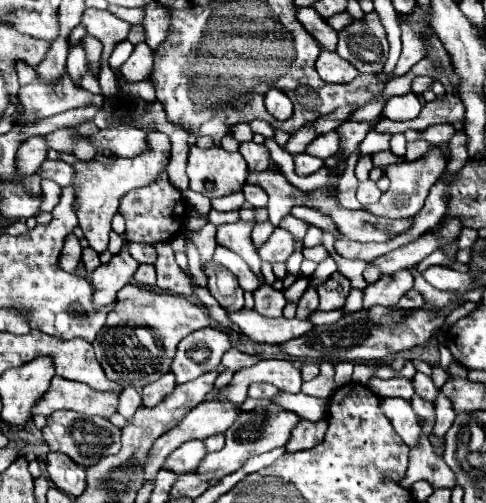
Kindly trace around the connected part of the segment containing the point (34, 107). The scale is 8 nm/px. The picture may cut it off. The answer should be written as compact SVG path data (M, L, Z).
M68 76L60 82L60 84L42 84L40 78L36 78L32 84L28 86L22 86L16 94L16 106L22 108L20 114L16 114L16 124L24 124L24 122L32 122L32 120L40 120L40 118L46 118L46 116L54 116L58 112L66 112L74 106L86 106L86 105L95 105L98 108L102 108L106 97L102 94L93 94L88 90L80 90L76 88Z

